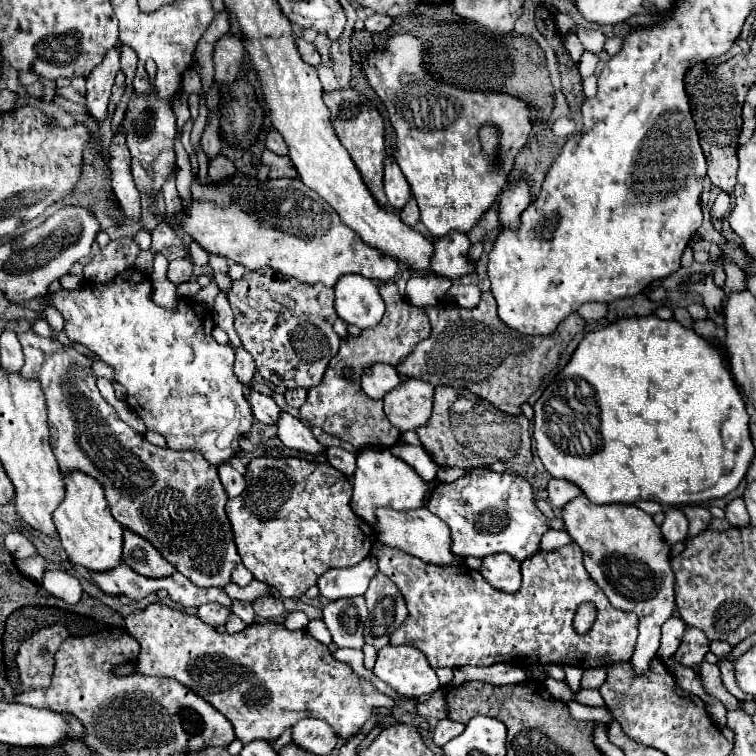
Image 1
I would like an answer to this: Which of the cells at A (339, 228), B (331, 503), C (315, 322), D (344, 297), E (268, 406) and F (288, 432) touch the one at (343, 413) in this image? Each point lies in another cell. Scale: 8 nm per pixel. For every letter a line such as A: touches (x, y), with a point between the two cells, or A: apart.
A: touches (386, 280)
B: apart
C: touches (326, 367)
D: touches (384, 310)
E: apart
F: touches (304, 422)

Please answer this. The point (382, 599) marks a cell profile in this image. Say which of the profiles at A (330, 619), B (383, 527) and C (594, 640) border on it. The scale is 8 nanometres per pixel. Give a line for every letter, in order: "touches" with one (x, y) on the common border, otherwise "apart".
A: touches (366, 620)
B: apart
C: touches (402, 597)

